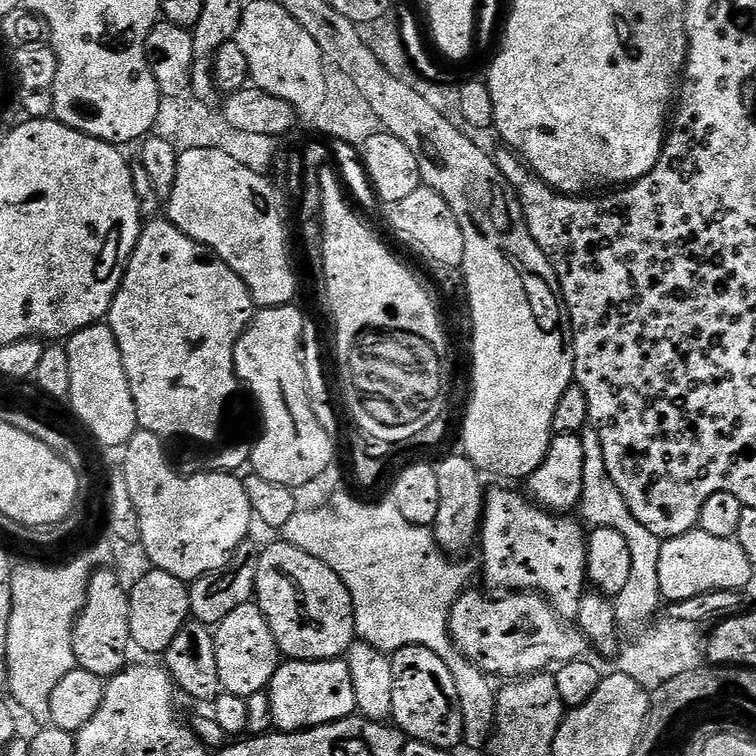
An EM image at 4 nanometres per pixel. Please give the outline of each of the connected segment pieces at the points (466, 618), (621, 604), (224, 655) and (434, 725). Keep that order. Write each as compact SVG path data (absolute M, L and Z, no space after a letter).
M466 590L456 599L452 608L452 640L460 653L474 666L487 672L489 677L508 676L504 678L527 678L543 673L553 666L568 664L571 660L581 659L590 645L579 627L564 621L552 609L552 603L539 592L513 592L500 594L497 600L491 600L480 592Z
M588 430L582 436L582 498L578 512L584 515L583 523L592 528L609 528L618 530L622 538L630 545L630 579L628 585L614 598L617 625L644 624L647 620L657 619L656 611L662 605L660 586L658 584L658 560L660 558L661 537L650 534L642 522L630 514L630 506L626 506L626 498L622 498L622 490L614 486L614 478L610 478L610 470L606 470L606 458L602 454L602 442L594 430Z
M249 602L232 610L220 624L215 625L214 635L214 655L218 657L218 678L223 691L247 698L265 691L271 685L274 674L280 669L282 653L259 604Z
M406 646L391 653L391 657L392 668L397 672L392 711L395 727L408 740L426 742L445 750L459 749L464 739L464 711L458 686L454 686L454 674L450 674L446 662L442 662L434 650L426 650L426 646Z

